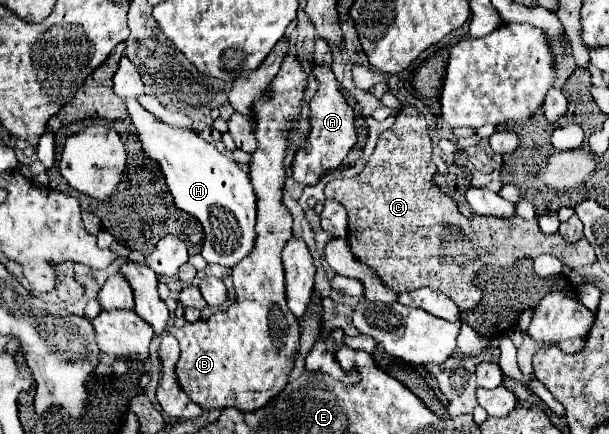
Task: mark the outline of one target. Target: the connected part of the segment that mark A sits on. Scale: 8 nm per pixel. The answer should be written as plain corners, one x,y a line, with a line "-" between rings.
313,64
311,68
313,68
313,74
319,82
319,88
317,88
317,94
309,102
309,114
311,116
309,116
307,140
297,148
297,152
293,156
293,162
291,162
293,178
297,182
305,184
305,186
307,184
317,184
319,178
325,172
335,170
343,162
347,152
357,142
355,114
353,114
353,108
345,102
333,70
329,66
319,66
319,64

